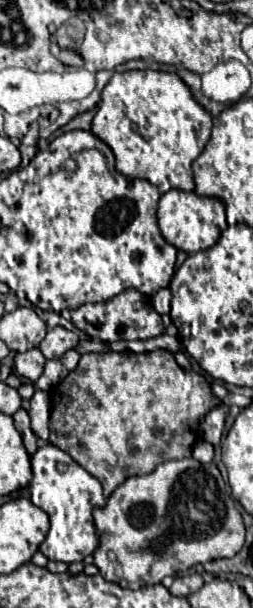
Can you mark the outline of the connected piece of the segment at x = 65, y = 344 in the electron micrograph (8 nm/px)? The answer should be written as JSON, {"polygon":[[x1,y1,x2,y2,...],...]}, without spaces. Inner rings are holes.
{"polygon":[[57,325,57,327,47,331,47,337,41,341,39,349,45,355,45,359,57,359,65,351,73,349,77,343,79,343,79,337,73,331]]}

